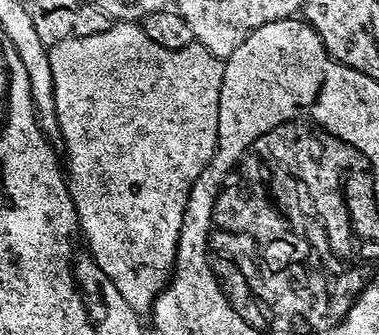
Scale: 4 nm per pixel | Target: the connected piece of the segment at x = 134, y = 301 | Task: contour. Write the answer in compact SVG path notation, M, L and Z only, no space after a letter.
M116 22L110 30L102 34L90 34L90 38L72 36L67 40L51 45L48 57L50 58L50 74L54 76L54 106L58 114L58 126L62 130L63 155L66 157L66 179L72 201L76 207L76 218L82 240L88 243L87 251L102 266L102 274L118 286L122 298L130 302L135 309L148 310L153 300L170 279L170 273L176 267L176 251L178 238L182 230L182 218L186 214L186 202L190 198L190 190L194 182L202 174L202 170L210 162L218 142L218 102L222 94L222 74L224 60L210 54L202 45L193 43L182 50L166 50L166 46L158 46L158 42L150 42L146 38L143 27L136 22Z

